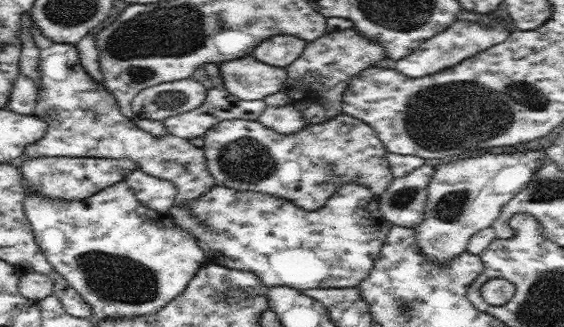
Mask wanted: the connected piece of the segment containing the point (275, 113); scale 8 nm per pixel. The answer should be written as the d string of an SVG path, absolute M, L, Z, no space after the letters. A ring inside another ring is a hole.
M292 103L279 107L266 106L258 121L279 134L296 134L308 125L304 115Z

